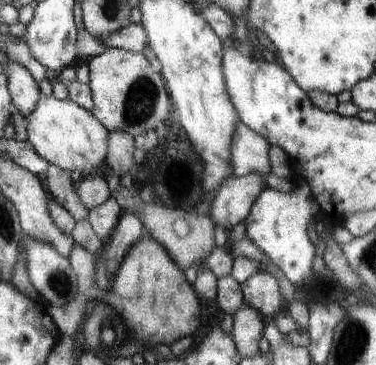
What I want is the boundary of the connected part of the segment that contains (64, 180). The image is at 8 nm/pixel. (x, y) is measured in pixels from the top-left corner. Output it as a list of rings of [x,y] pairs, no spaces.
[[[51,164],[46,171],[47,179],[45,183],[48,192],[55,201],[66,209],[75,221],[83,221],[89,217],[89,210],[83,205],[81,199],[73,190],[73,183],[69,172]]]

